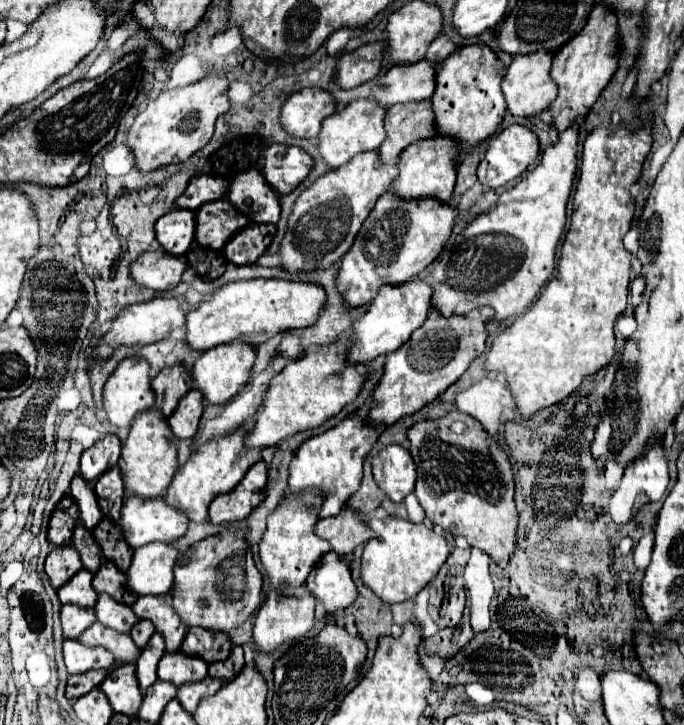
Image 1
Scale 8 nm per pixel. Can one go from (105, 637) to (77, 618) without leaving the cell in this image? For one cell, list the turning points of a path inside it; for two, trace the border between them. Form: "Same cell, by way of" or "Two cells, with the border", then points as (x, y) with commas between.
Two cells, with the border (78, 639), (82, 635), (82, 632), (85, 632), (87, 629), (90, 629), (92, 627), (92, 624), (94, 624), (94, 622), (97, 621)

